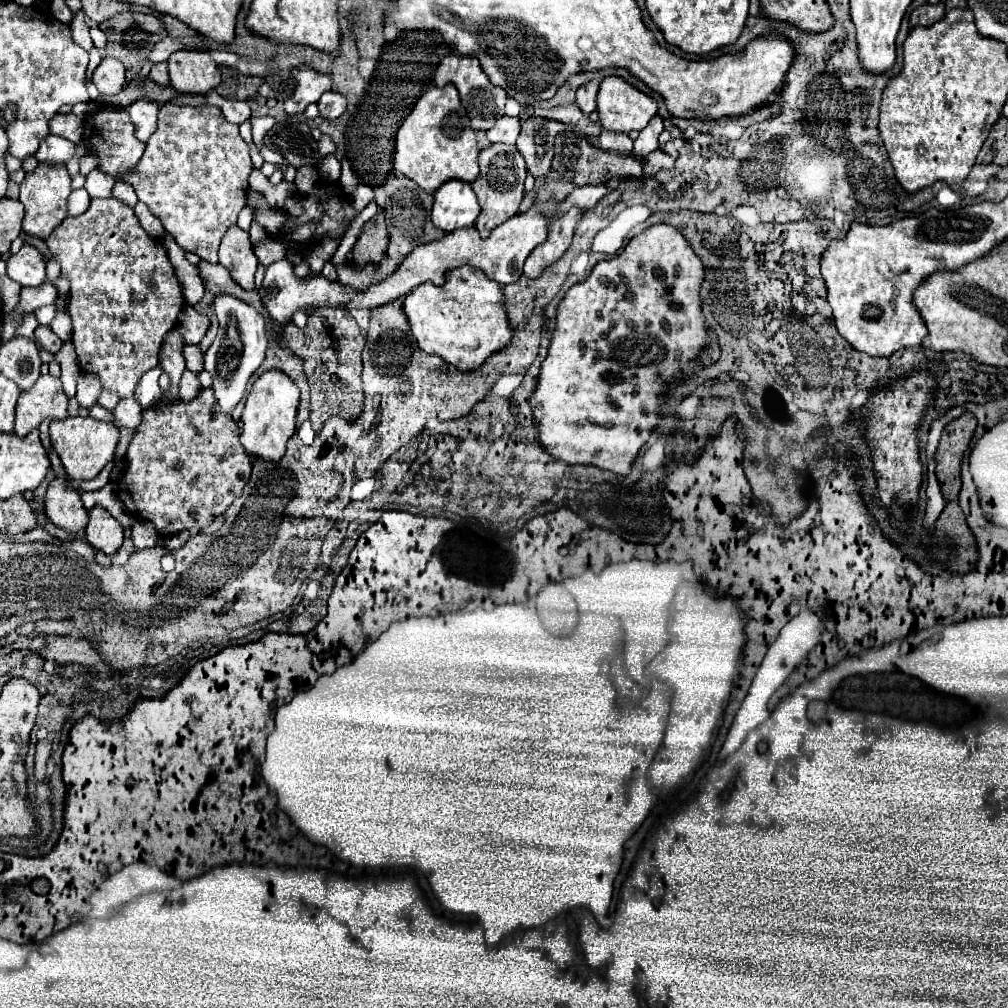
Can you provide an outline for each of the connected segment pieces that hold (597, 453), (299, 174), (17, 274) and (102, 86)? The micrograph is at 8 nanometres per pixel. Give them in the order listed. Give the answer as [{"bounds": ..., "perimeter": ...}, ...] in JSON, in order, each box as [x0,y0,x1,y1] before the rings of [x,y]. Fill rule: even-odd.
[{"bounds":[530,223,708,475],"perimeter":[[[662,223],[662,225],[652,225],[642,235],[630,239],[630,243],[624,247],[624,251],[620,255],[606,259],[606,261],[598,261],[588,279],[584,279],[568,289],[568,293],[564,295],[564,299],[560,301],[560,305],[556,309],[556,325],[554,325],[554,333],[552,333],[552,339],[548,345],[548,355],[542,361],[536,389],[532,391],[532,397],[530,397],[534,429],[536,429],[536,435],[538,435],[542,449],[550,457],[560,459],[560,461],[570,463],[570,465],[574,465],[574,463],[596,465],[600,469],[608,469],[608,471],[618,473],[618,475],[626,475],[630,471],[632,461],[640,453],[650,431],[656,427],[656,415],[658,415],[656,397],[658,397],[658,393],[664,391],[666,383],[678,383],[682,363],[694,359],[702,351],[702,347],[706,345],[708,335],[706,335],[704,317],[700,313],[700,295],[698,295],[702,279],[704,279],[702,261],[696,257],[690,243],[684,239],[684,235],[676,227]]]},{"bounds":[294,166,318,194],"perimeter":[[[304,166],[297,169],[294,185],[300,194],[309,194],[318,180],[318,170],[311,166]]]},{"bounds":[6,245,46,287],"perimeter":[[[22,245],[16,255],[10,255],[6,267],[8,277],[22,287],[36,287],[46,279],[46,259],[32,245]]]},{"bounds":[92,57,128,95],"perimeter":[[[104,57],[92,75],[92,83],[102,95],[114,95],[128,83],[124,71],[126,69],[118,59]]]}]

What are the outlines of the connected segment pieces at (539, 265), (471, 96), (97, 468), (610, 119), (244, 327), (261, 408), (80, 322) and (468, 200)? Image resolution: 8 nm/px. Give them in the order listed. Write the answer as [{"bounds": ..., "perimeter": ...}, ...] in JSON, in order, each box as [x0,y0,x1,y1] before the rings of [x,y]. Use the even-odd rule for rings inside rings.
[{"bounds":[524,209,582,279],"perimeter":[[[570,209],[568,213],[562,213],[560,217],[556,217],[552,225],[548,225],[548,241],[532,249],[532,253],[528,255],[528,261],[524,261],[526,277],[536,279],[548,265],[556,263],[566,253],[566,249],[572,243],[574,227],[580,219],[582,219],[580,209]]]},{"bounds":[434,55,508,131],"perimeter":[[[448,55],[448,57],[444,57],[444,61],[436,69],[434,83],[438,87],[444,87],[446,83],[454,83],[456,85],[456,89],[460,93],[460,101],[462,101],[468,117],[470,117],[470,125],[476,131],[492,129],[492,125],[498,121],[498,117],[504,115],[504,103],[508,99],[506,91],[490,83],[488,75],[480,67],[480,61],[474,59],[474,57],[462,57],[462,55]]]},{"bounds":[50,417,120,481],"perimeter":[[[66,417],[66,419],[56,419],[50,423],[52,447],[58,451],[66,473],[74,481],[98,477],[100,471],[112,461],[116,453],[118,437],[120,437],[120,431],[114,425],[94,421],[92,417]]]},{"bounds":[598,75,658,133],"perimeter":[[[610,75],[600,83],[598,123],[604,129],[618,133],[630,133],[632,129],[640,131],[648,125],[656,111],[658,111],[656,101],[650,95],[638,91],[622,77]]]},{"bounds":[204,293,266,413],"perimeter":[[[228,293],[214,295],[212,307],[214,307],[214,313],[218,317],[220,329],[218,329],[218,335],[216,335],[214,343],[210,345],[206,357],[204,357],[204,369],[214,379],[212,387],[216,391],[216,399],[218,399],[222,411],[230,413],[238,405],[238,401],[242,399],[250,375],[264,361],[266,319],[252,305],[248,305],[246,301],[240,301],[238,297],[232,297]]]},{"bounds":[242,369,300,461],"perimeter":[[[268,369],[262,373],[244,403],[242,411],[242,445],[248,455],[262,457],[266,461],[280,461],[286,451],[286,441],[296,431],[296,407],[300,391],[294,381],[280,369]]]},{"bounds":[46,197,184,399],"perimeter":[[[108,197],[108,199],[92,199],[86,213],[82,213],[82,215],[78,215],[78,217],[66,217],[66,219],[58,225],[58,229],[46,239],[46,245],[48,245],[50,253],[52,253],[52,257],[60,263],[60,267],[62,267],[62,277],[68,277],[68,281],[70,281],[68,307],[66,307],[66,309],[68,309],[68,313],[70,313],[70,317],[72,317],[72,325],[74,325],[74,327],[72,327],[72,343],[74,343],[74,347],[76,347],[76,355],[78,355],[80,369],[82,369],[84,373],[94,373],[94,375],[98,375],[98,377],[102,379],[102,385],[104,385],[106,389],[110,389],[110,391],[116,391],[120,399],[132,397],[138,379],[140,379],[146,371],[158,367],[158,351],[160,351],[162,339],[164,339],[164,335],[166,335],[168,331],[174,329],[176,317],[178,317],[180,309],[184,307],[182,285],[180,285],[180,281],[178,281],[178,277],[176,277],[176,273],[174,273],[174,267],[172,267],[172,263],[170,263],[170,259],[168,259],[168,253],[166,253],[164,245],[162,245],[160,241],[150,239],[148,233],[142,229],[138,217],[134,215],[134,211],[132,211],[130,207],[126,207],[122,201],[112,199],[112,197]]]},{"bounds":[432,179,480,233],"perimeter":[[[450,179],[434,193],[432,223],[442,231],[450,233],[474,225],[480,213],[476,193],[472,193],[470,183]]]}]

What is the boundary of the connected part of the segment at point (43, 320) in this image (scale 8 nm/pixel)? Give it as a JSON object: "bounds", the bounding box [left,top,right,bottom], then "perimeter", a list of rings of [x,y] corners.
{"bounds":[35,305,56,325],"perimeter":[[[48,305],[41,307],[35,311],[35,317],[39,324],[48,325],[51,323],[52,319],[55,317],[56,308],[55,305]]]}

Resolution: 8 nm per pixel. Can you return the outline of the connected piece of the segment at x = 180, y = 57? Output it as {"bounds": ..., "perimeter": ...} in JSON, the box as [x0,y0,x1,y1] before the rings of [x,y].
{"bounds":[168,49,220,93],"perimeter":[[[182,49],[168,57],[170,85],[180,93],[208,93],[220,83],[220,69],[208,51]]]}

